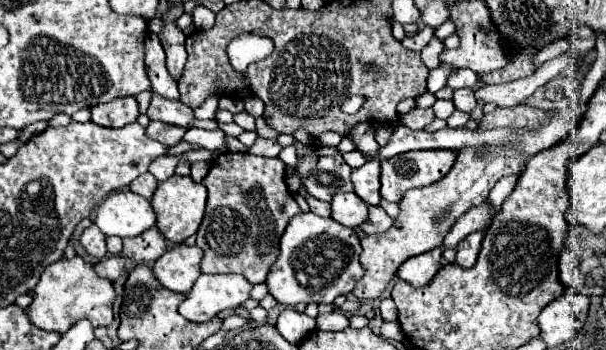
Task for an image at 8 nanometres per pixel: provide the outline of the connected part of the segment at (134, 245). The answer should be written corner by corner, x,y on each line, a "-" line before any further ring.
157,227
147,229
143,235
123,239
123,257
133,261
155,261
167,251
167,241
157,231

